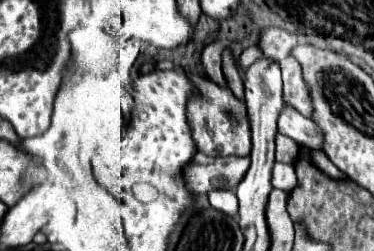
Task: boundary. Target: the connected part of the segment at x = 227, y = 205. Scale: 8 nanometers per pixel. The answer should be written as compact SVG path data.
M212 191L208 193L208 201L214 209L224 211L226 215L238 217L238 199L232 191Z

